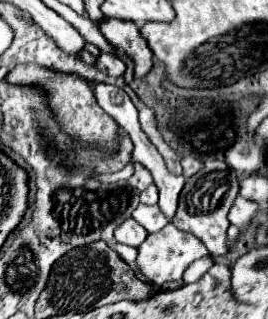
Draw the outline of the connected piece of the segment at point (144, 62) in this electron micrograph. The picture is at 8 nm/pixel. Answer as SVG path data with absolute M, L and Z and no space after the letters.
M105 17L97 23L101 35L115 47L123 49L133 61L135 61L135 77L141 79L147 75L147 71L153 65L153 53L147 45L147 41L141 37L139 27L131 21L123 19L111 19Z

